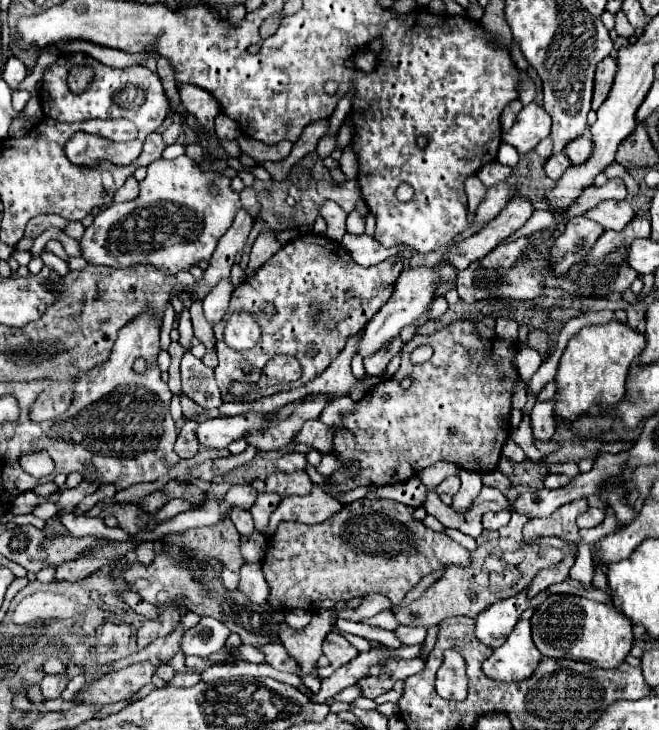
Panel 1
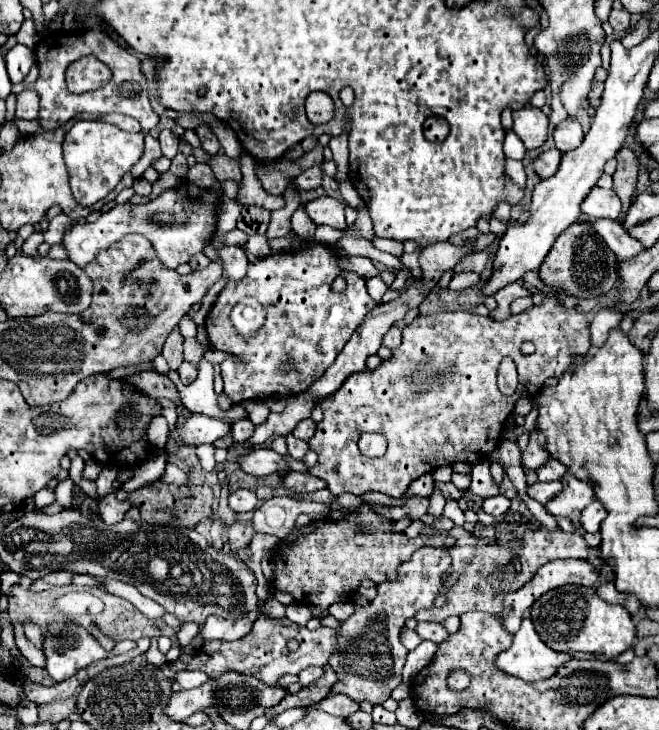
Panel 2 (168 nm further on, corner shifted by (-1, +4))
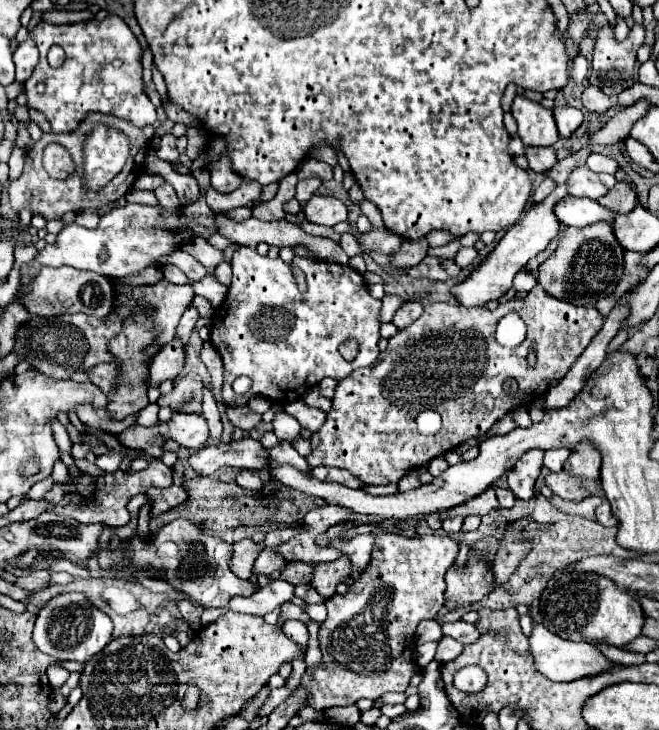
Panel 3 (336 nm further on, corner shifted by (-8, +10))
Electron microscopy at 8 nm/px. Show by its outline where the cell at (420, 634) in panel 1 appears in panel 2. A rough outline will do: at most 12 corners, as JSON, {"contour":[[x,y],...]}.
{"contour":[[418,623],[422,639],[442,643],[448,631],[440,623]]}

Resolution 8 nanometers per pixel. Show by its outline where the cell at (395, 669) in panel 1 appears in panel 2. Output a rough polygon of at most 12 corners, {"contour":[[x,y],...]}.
{"contour":[[422,547],[338,631],[332,693],[384,703],[450,567]]}

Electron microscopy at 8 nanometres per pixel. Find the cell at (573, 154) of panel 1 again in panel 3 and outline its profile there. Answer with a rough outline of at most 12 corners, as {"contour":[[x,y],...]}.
{"contour":[[571,105],[551,111],[559,137],[569,137],[583,123],[583,113]]}

